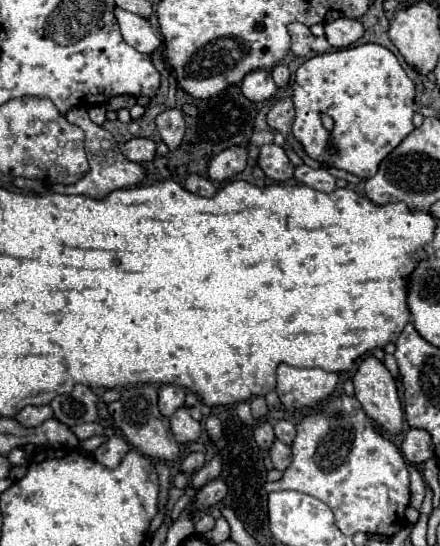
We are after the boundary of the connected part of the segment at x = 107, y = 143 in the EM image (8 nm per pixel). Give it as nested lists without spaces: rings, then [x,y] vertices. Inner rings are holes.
[[[84,107],[68,109],[66,119],[70,123],[78,125],[86,133],[86,155],[88,155],[90,171],[76,185],[56,185],[56,187],[52,187],[52,191],[56,191],[56,193],[80,193],[80,195],[86,195],[86,197],[92,197],[92,199],[104,199],[108,193],[112,193],[116,189],[138,185],[144,179],[144,175],[146,175],[144,167],[140,163],[132,163],[132,161],[124,159],[124,155],[122,155],[118,143],[114,141],[114,137],[106,129],[102,129],[100,125],[90,121]]]

